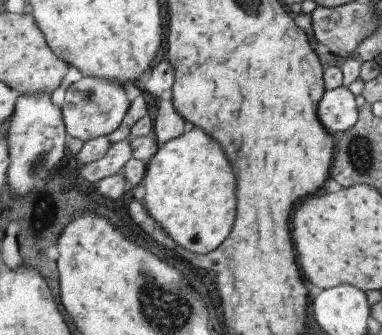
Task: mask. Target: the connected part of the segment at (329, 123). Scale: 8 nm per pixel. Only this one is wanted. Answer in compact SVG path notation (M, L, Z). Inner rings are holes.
M346 87L324 91L316 106L316 115L332 136L351 128L358 119L355 97Z

